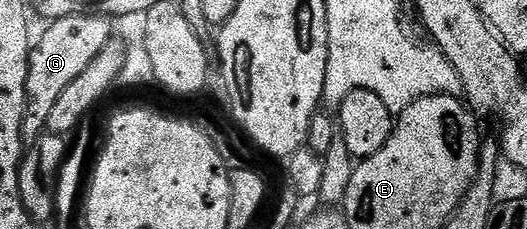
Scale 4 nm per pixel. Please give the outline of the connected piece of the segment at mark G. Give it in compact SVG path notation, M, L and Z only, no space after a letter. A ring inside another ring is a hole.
M70 16L52 21L32 47L26 70L26 108L22 120L24 147L31 147L46 129L49 113L61 93L79 77L93 60L111 42L112 21L104 16Z

